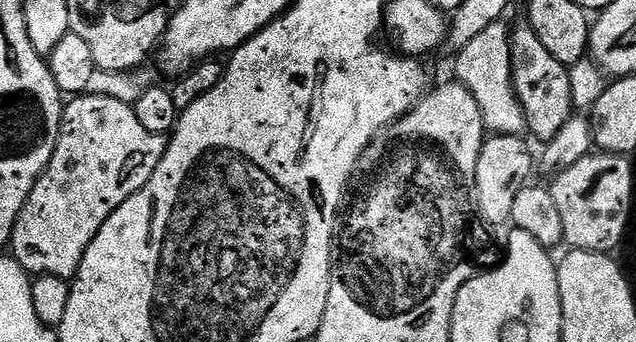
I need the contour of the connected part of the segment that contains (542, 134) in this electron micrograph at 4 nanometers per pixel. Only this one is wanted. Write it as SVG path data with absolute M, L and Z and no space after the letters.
M528 23L513 25L509 34L511 47L511 75L515 95L523 107L525 128L534 133L541 143L555 139L563 123L567 123L574 116L575 110L571 99L571 79L566 65L559 63L543 43L539 43L539 35Z

